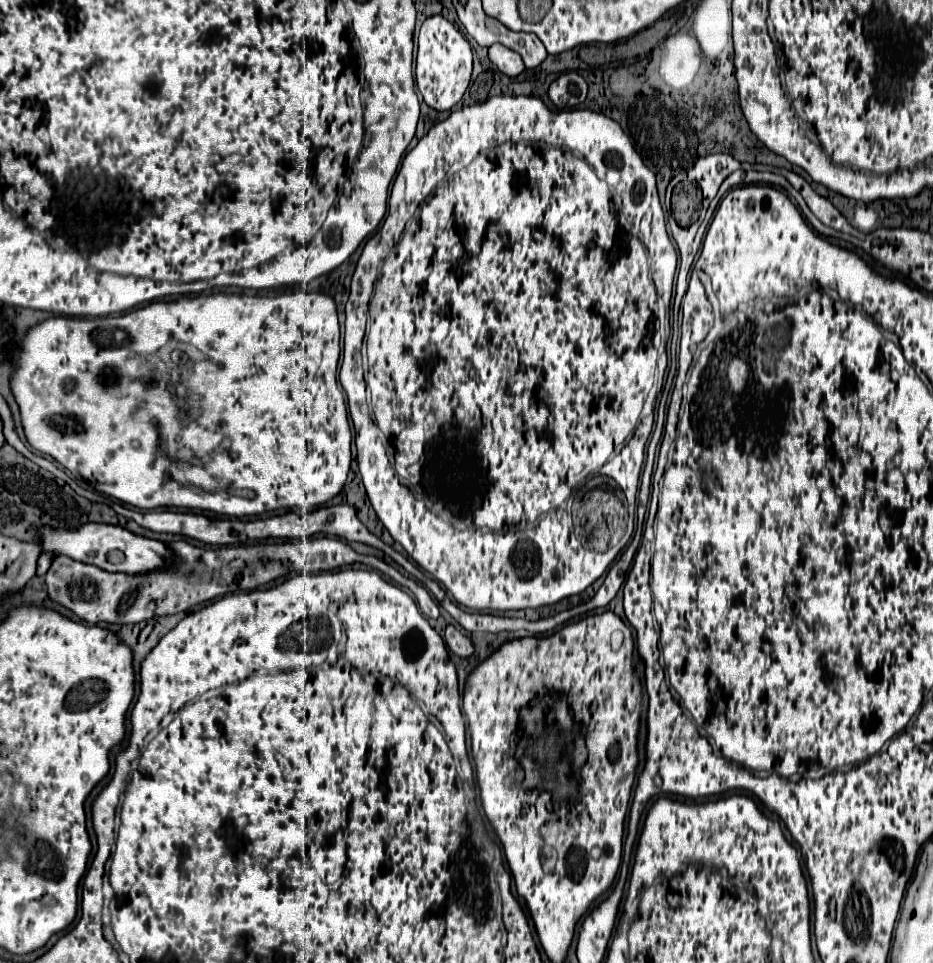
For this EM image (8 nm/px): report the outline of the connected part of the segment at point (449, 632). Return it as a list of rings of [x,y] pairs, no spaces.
[[[452,625],[446,627],[446,631],[444,631],[444,641],[446,641],[448,649],[450,649],[452,653],[456,653],[458,657],[470,657],[470,655],[474,653],[472,641],[470,641],[466,635],[462,635],[462,633],[460,633],[456,627],[452,627]]]

